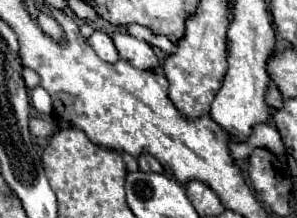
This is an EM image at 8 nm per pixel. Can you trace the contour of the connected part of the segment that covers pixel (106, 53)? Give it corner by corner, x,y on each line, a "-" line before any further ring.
95,31
95,33
89,37
89,43
91,43
91,47
95,49
95,53
97,53
103,61
107,61
107,63
117,63
117,61
119,61
117,49
115,49
115,45
113,45
113,41
111,41
109,35
105,35
105,33
101,33
101,31

